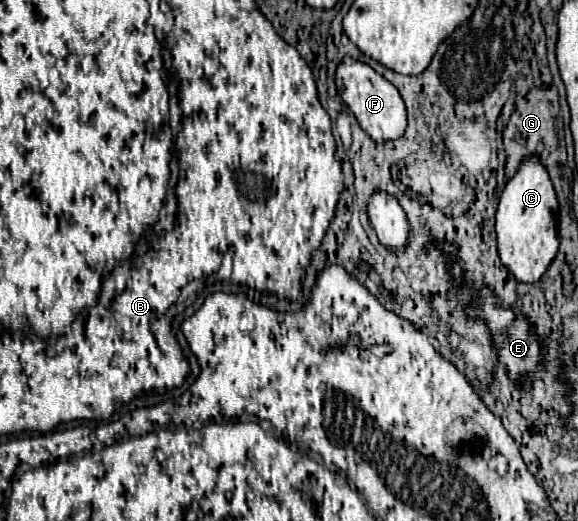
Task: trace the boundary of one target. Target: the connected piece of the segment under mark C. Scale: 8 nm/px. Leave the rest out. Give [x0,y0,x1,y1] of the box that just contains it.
[496,154,560,282]

